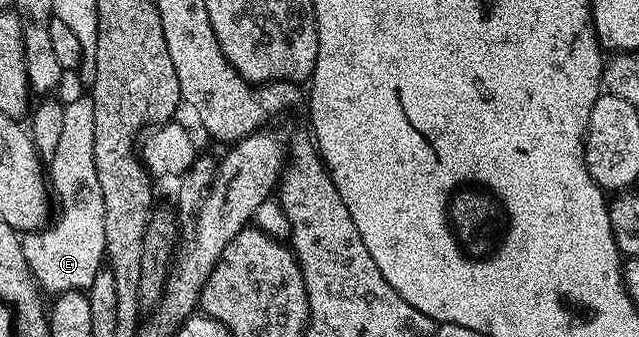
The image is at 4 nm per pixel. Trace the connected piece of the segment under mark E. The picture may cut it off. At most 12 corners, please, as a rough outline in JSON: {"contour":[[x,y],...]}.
{"contour":[[67,102],[48,161],[57,213],[25,232],[52,295],[89,290],[106,251],[94,102]]}

